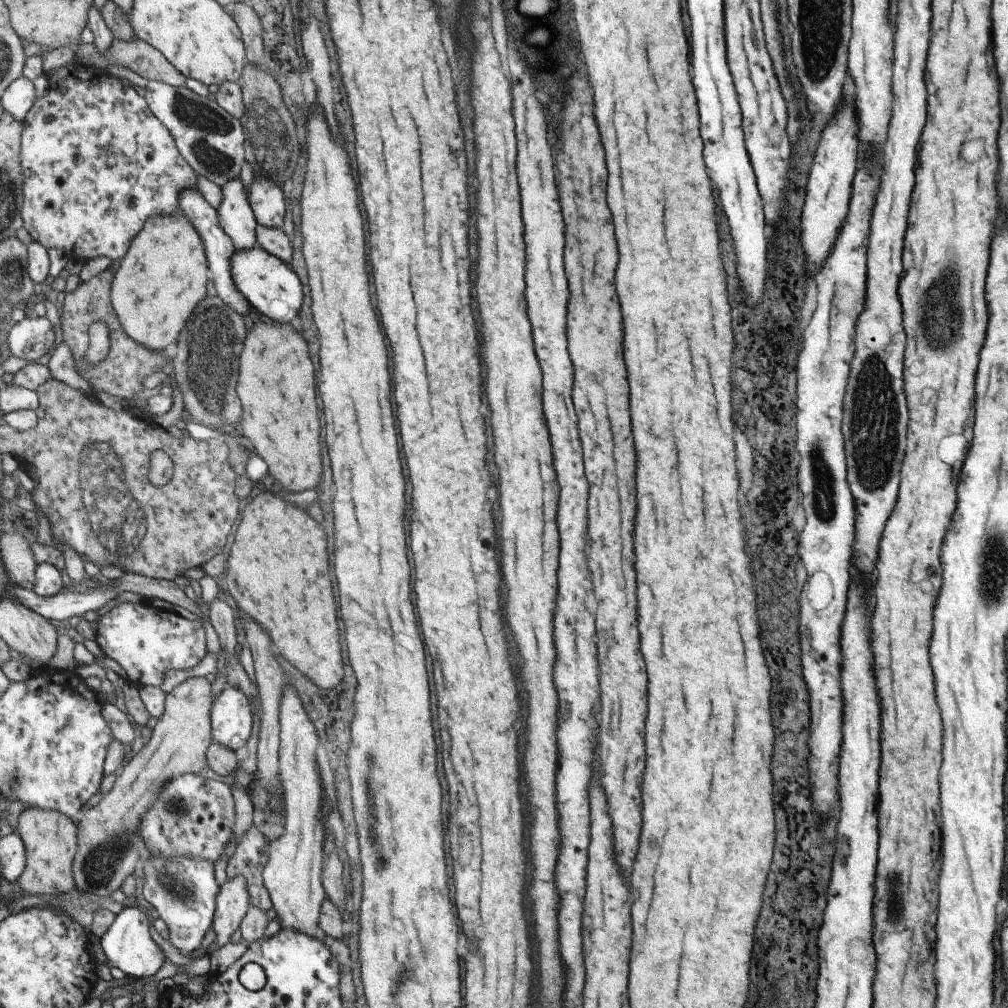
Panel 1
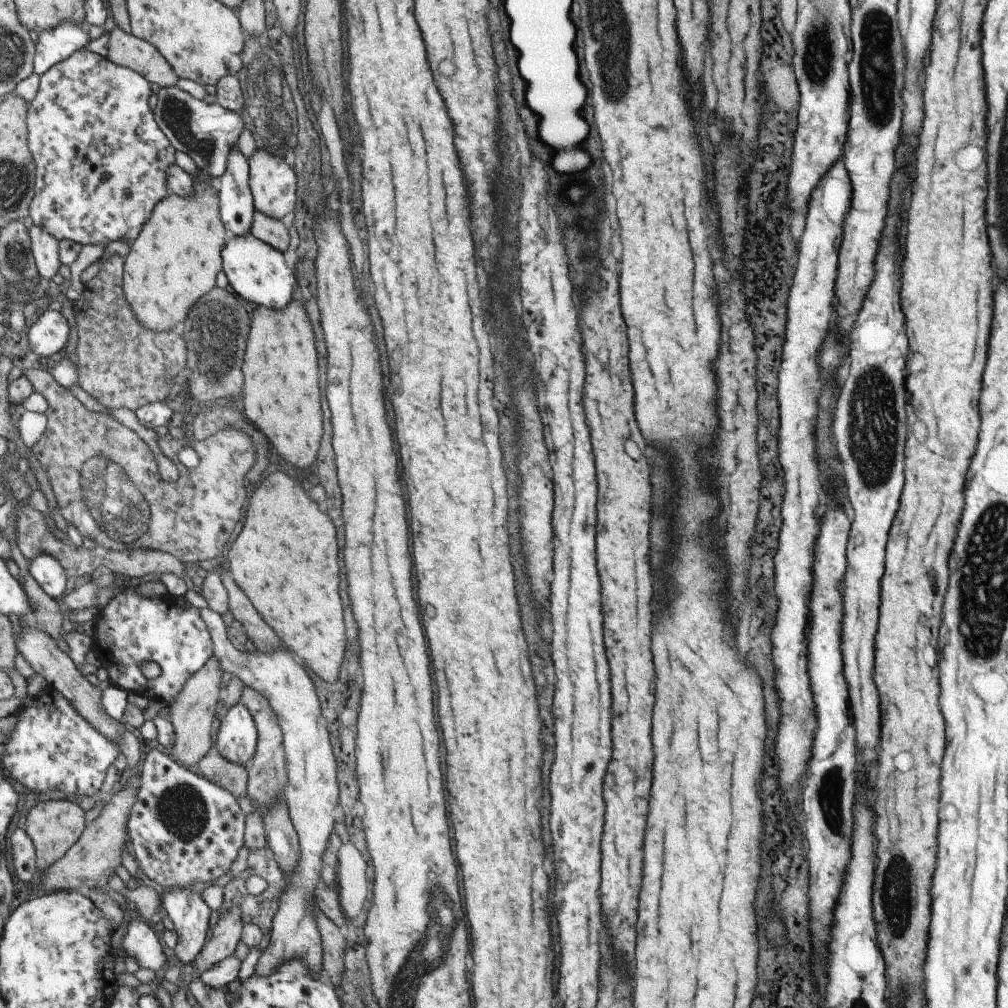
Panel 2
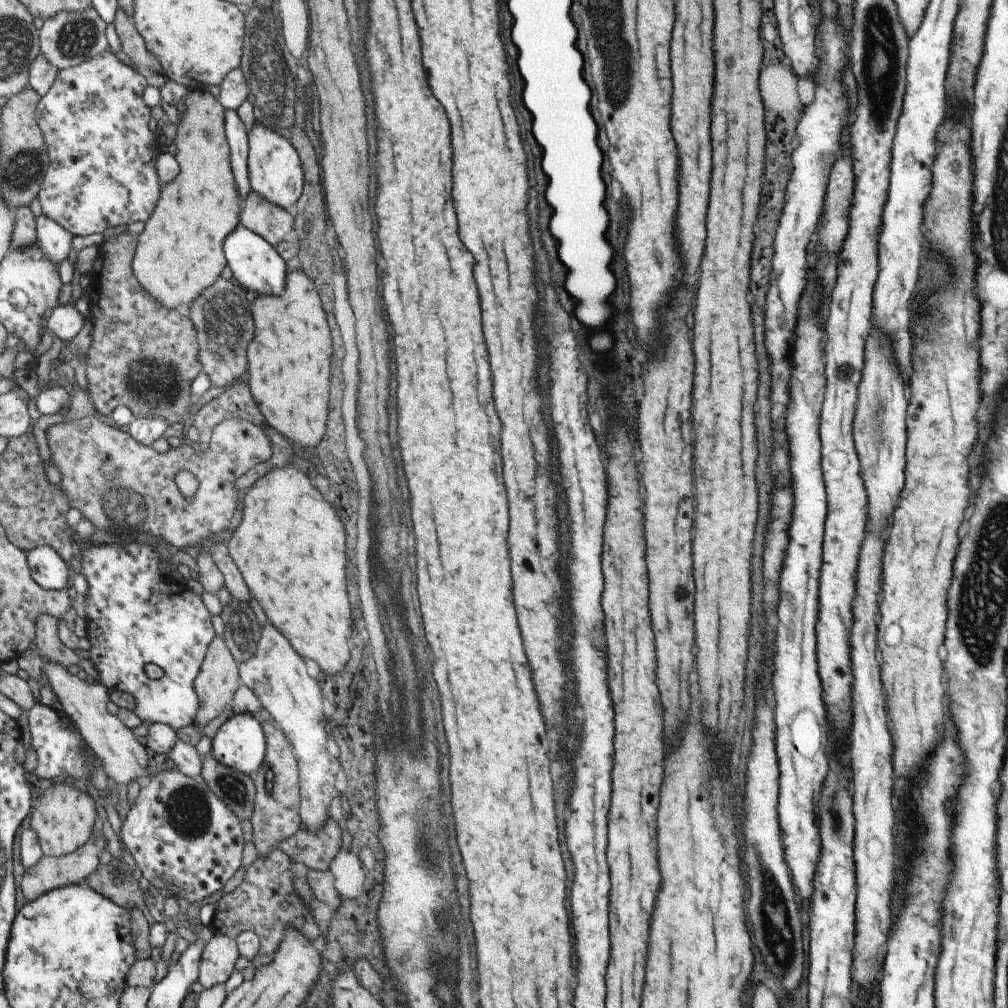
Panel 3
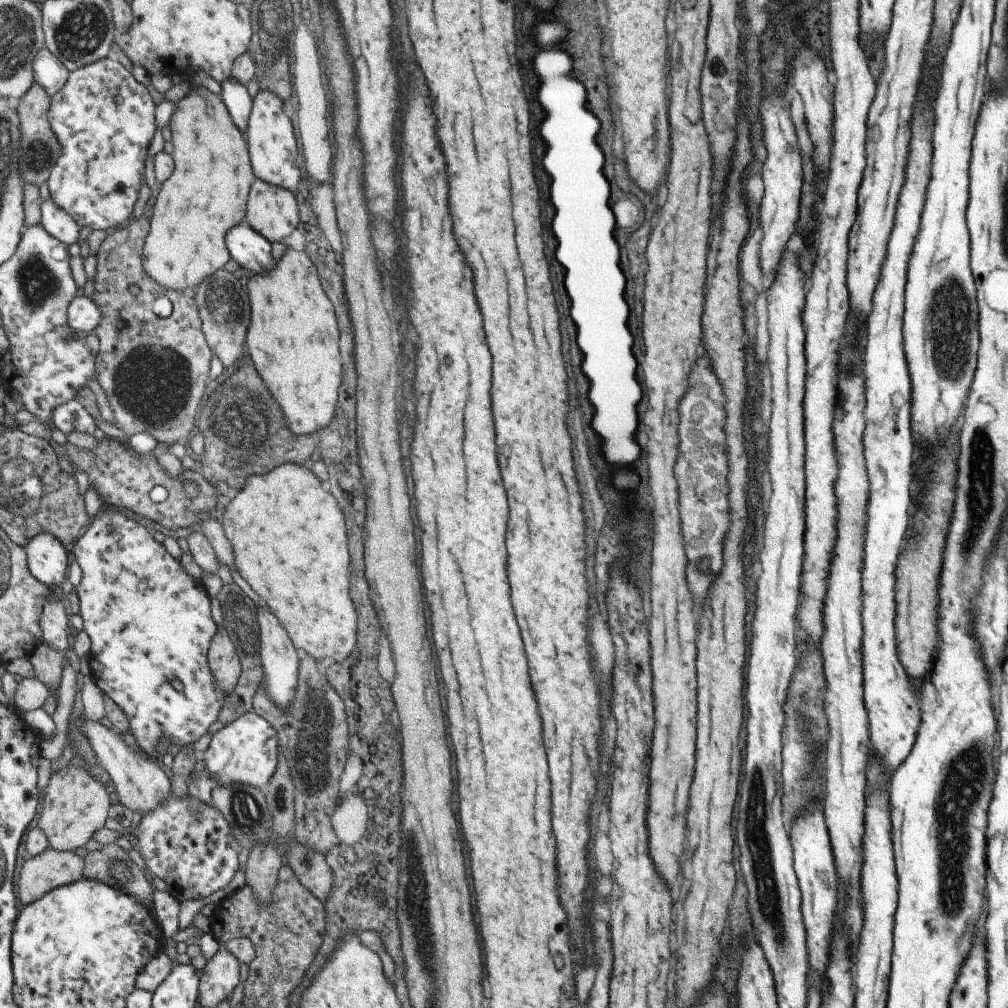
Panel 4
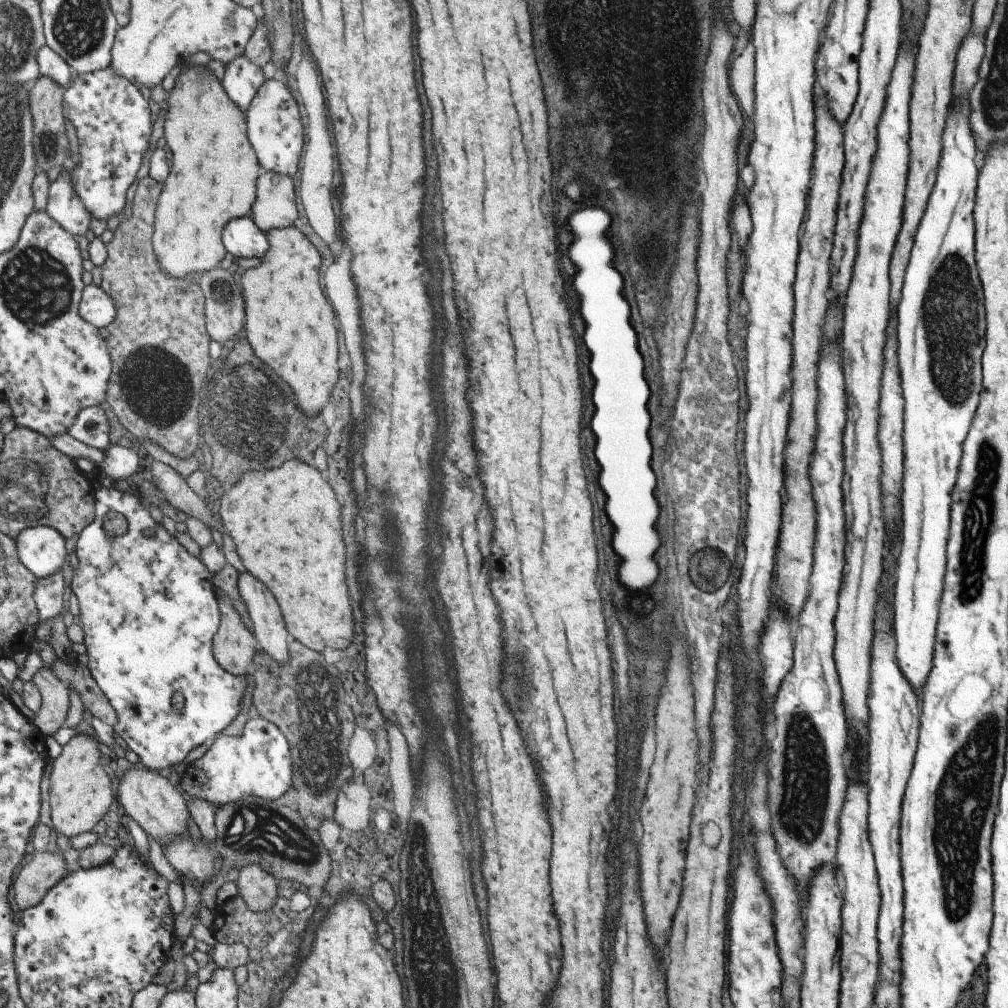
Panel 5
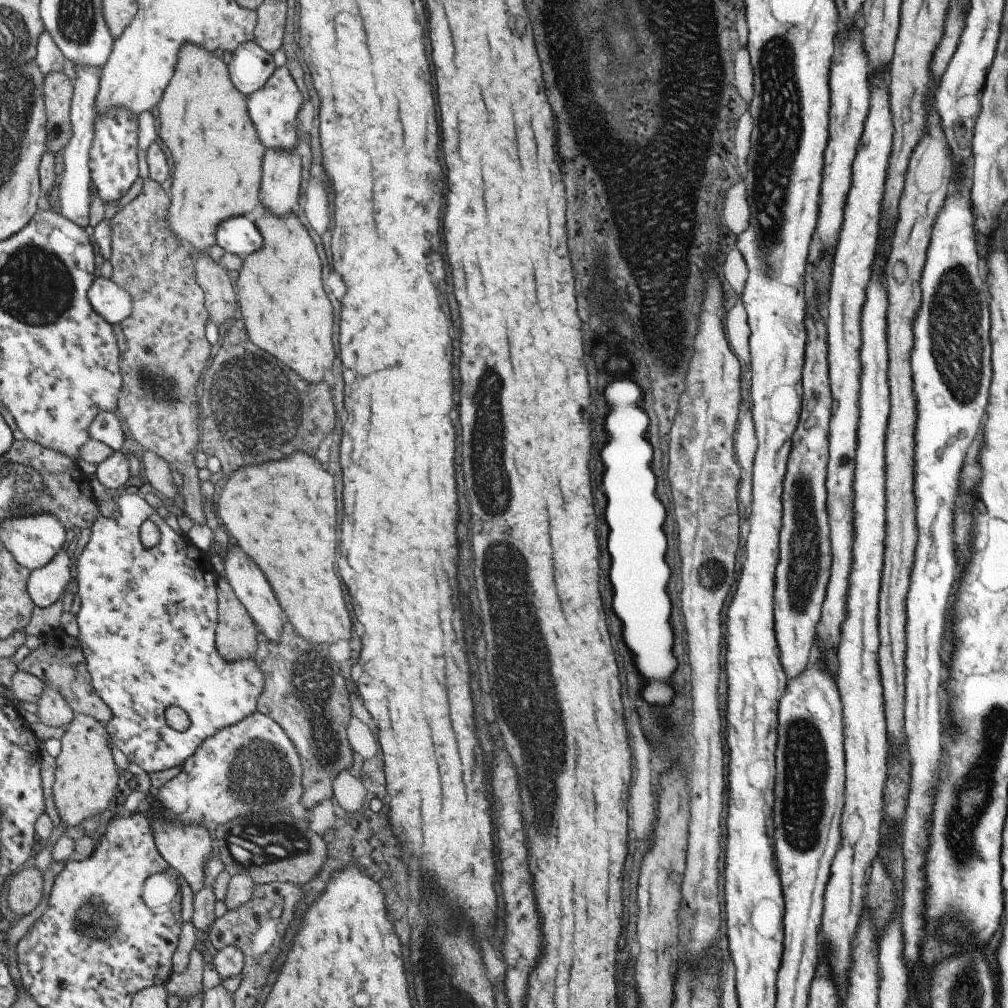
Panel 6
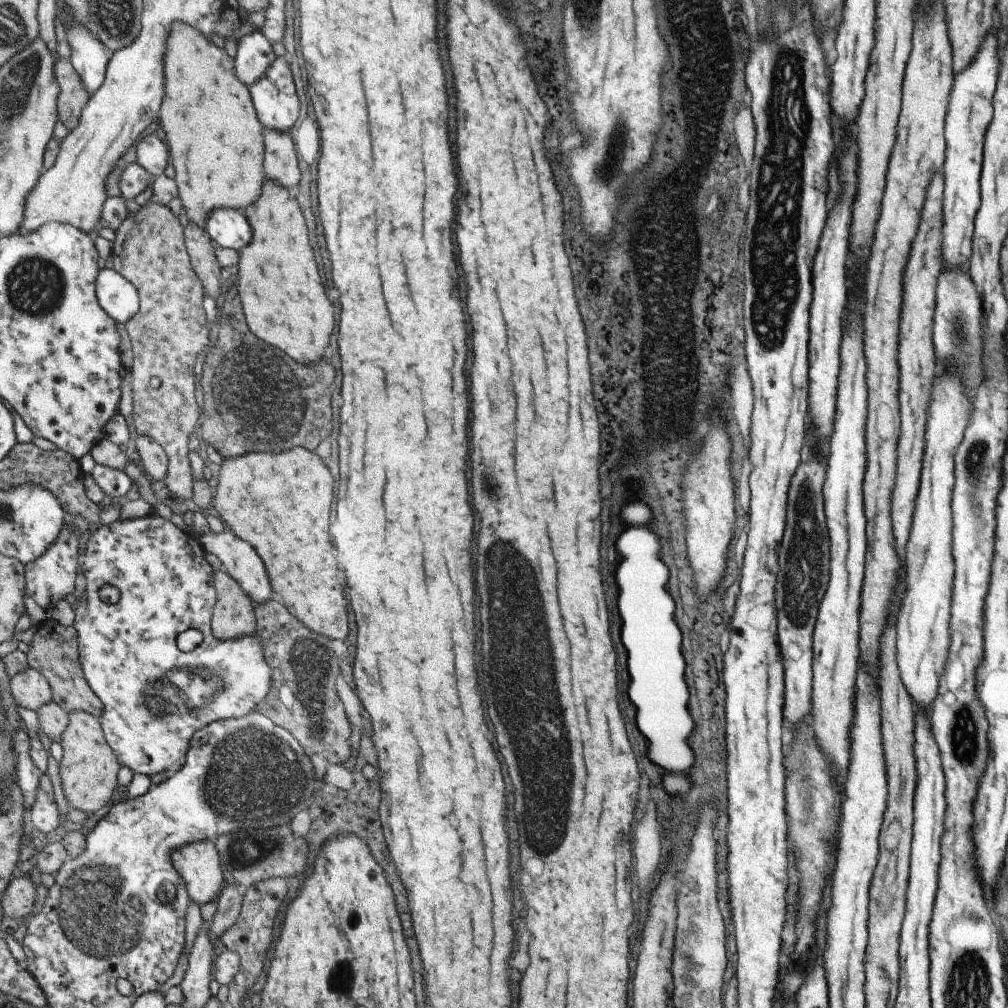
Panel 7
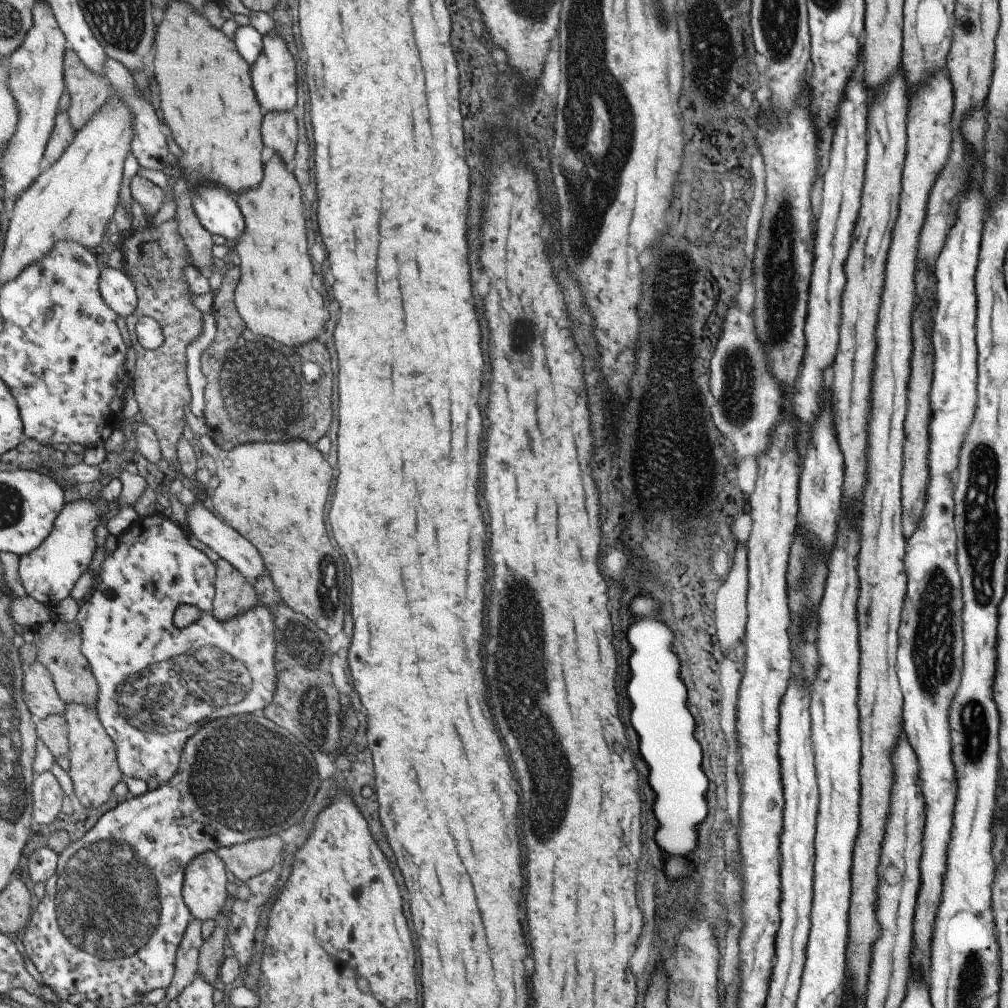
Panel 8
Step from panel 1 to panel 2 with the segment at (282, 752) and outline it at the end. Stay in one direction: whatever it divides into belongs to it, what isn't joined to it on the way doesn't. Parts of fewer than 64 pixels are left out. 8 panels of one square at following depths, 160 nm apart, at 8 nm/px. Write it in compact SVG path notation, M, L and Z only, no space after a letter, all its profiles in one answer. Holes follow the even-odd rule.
M210 607L200 608L211 640L213 656L221 662L221 670L237 676L245 686L252 687L268 700L269 707L276 714L277 723L283 735L285 756L285 788L282 800L286 805L289 820L296 831L298 840L297 866L284 875L285 888L279 894L277 909L270 925L270 940L262 951L255 966L255 976L269 976L277 966L289 960L303 960L307 970L317 978L324 977L321 968L322 948L313 922L315 905L314 890L321 872L321 856L334 826L331 810L338 805L336 766L331 754L327 728L321 720L321 708L315 694L311 673L292 654L278 644L273 652L240 652L227 638L227 631L221 614Z

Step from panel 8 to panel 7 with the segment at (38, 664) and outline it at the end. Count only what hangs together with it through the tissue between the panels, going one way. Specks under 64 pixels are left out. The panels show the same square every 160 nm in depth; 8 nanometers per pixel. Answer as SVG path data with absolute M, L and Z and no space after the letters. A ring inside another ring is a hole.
M33 667L12 678L12 695L20 706L34 711L38 711L54 700L49 679Z

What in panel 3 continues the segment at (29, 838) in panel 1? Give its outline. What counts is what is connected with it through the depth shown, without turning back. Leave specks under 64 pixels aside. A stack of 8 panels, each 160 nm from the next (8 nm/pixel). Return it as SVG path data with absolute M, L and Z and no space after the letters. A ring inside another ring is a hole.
M71 783L54 784L44 787L37 808L31 816L31 827L37 831L44 854L52 857L65 856L79 850L93 838L93 828L97 822L97 806L93 796L75 788Z

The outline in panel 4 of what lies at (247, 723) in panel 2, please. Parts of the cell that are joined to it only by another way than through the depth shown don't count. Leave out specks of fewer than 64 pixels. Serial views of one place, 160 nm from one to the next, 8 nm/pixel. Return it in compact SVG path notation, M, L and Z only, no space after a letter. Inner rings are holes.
M249 712L214 734L202 757L205 774L217 784L244 784L262 790L275 773L279 756L279 738L276 736L276 730L266 719L261 718L261 715Z

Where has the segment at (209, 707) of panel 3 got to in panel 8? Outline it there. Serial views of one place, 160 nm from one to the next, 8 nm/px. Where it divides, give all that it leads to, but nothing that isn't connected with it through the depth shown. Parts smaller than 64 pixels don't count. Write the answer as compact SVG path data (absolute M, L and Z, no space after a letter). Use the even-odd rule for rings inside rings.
M226 560L216 562L216 596L214 613L218 620L233 623L239 613L245 613L255 604L255 593L249 584L245 584L243 575Z

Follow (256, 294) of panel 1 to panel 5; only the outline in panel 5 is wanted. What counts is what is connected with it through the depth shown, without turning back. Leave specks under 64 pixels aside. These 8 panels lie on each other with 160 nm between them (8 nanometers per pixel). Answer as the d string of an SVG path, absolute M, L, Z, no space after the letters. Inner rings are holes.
M234 218L223 228L225 250L233 258L261 258L268 250L267 234L261 231L251 218Z

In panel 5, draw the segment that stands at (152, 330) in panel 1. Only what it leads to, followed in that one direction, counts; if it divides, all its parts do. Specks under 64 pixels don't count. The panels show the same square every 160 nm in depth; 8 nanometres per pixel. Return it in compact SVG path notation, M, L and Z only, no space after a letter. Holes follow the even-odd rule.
M205 66L188 67L179 74L175 87L169 93L164 121L164 138L171 156L172 167L163 184L160 202L156 210L154 248L162 267L174 277L199 276L219 268L225 256L222 234L225 224L235 216L245 217L251 211L256 198L255 180L259 180L259 160L247 135L247 116L228 97L224 85Z

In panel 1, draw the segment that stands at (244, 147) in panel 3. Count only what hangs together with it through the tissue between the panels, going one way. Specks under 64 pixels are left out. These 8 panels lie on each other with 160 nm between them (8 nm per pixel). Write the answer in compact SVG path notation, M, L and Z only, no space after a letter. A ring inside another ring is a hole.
M239 177L225 181L221 187L218 217L223 232L231 239L235 251L251 249L256 244L255 213Z

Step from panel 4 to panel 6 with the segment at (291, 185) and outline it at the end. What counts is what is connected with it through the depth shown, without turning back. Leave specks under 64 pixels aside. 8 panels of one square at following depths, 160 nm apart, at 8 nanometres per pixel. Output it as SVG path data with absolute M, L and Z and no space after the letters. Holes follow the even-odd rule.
M285 66L277 67L263 83L263 86L248 96L248 114L251 116L252 123L256 127L256 133L266 149L289 149L294 151L293 148L298 137L296 114L301 102L303 102L303 98Z

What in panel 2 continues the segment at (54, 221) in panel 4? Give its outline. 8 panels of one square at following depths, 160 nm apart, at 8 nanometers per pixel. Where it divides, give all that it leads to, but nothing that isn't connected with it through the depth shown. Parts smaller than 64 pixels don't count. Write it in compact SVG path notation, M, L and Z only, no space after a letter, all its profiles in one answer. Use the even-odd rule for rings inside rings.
M33 225L30 229L30 236L40 277L50 281L61 270L60 240L39 225Z

